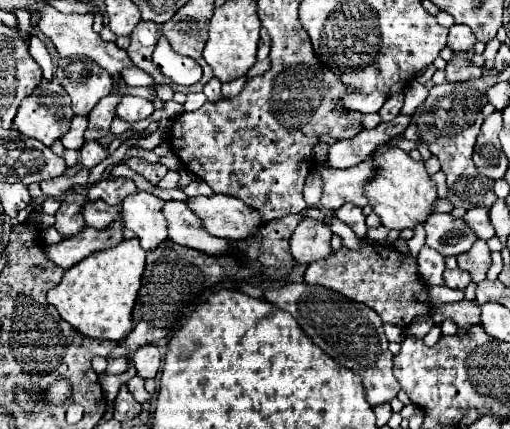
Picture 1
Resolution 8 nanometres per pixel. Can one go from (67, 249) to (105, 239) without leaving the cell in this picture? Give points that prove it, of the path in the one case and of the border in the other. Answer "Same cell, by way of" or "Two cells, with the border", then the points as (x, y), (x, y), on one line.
Same cell, by way of (85, 246)

